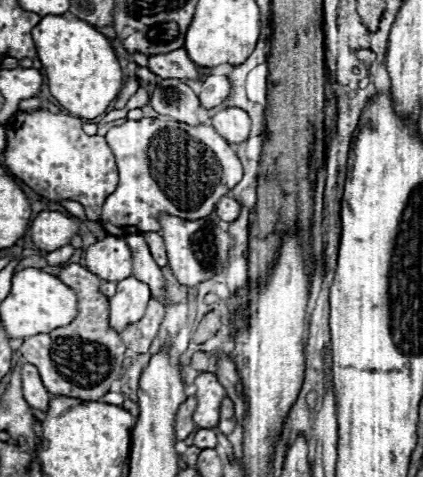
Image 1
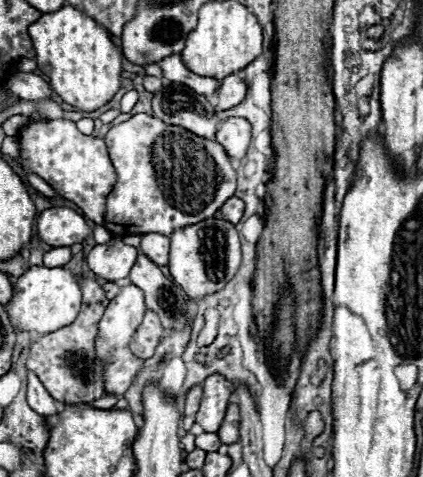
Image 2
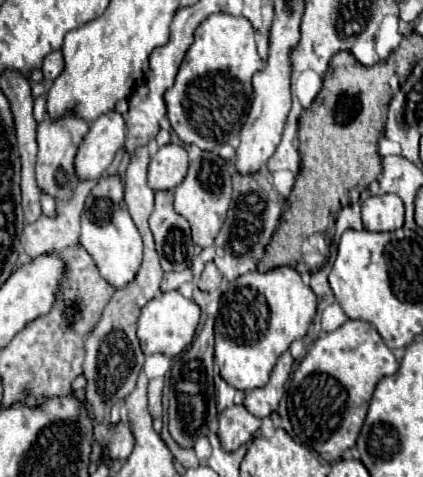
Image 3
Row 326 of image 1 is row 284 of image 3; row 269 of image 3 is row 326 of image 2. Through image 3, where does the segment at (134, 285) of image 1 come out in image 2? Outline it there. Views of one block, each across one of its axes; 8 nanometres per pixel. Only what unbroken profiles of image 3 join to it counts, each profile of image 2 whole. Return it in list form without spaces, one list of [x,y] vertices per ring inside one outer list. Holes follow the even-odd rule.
[[[128,284],[122,288],[122,292],[110,300],[108,308],[104,310],[104,316],[98,322],[98,336],[96,336],[96,354],[100,358],[102,364],[102,372],[104,372],[104,390],[106,394],[112,394],[116,398],[122,398],[124,392],[132,386],[136,374],[142,370],[144,360],[136,358],[130,352],[130,342],[132,336],[136,334],[138,326],[142,324],[142,316],[144,316],[146,308],[144,308],[144,292],[140,292],[140,288]]]

